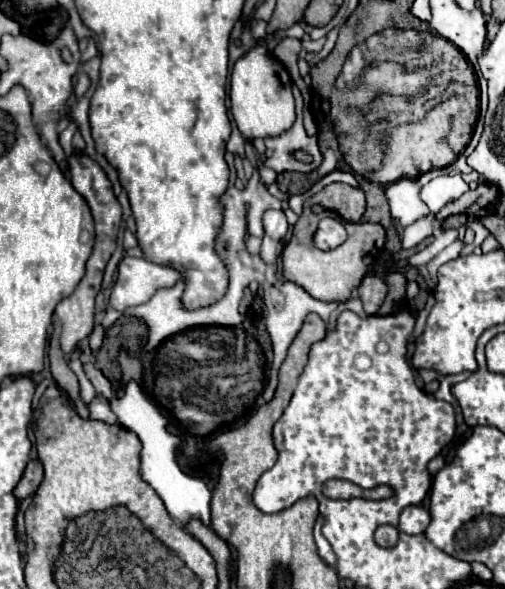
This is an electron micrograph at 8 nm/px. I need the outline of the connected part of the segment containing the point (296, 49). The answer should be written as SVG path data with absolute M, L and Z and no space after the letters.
M284 38L276 48L274 48L274 56L284 64L284 68L294 74L292 78L298 78L298 54L300 54L302 46L300 40L296 38Z

